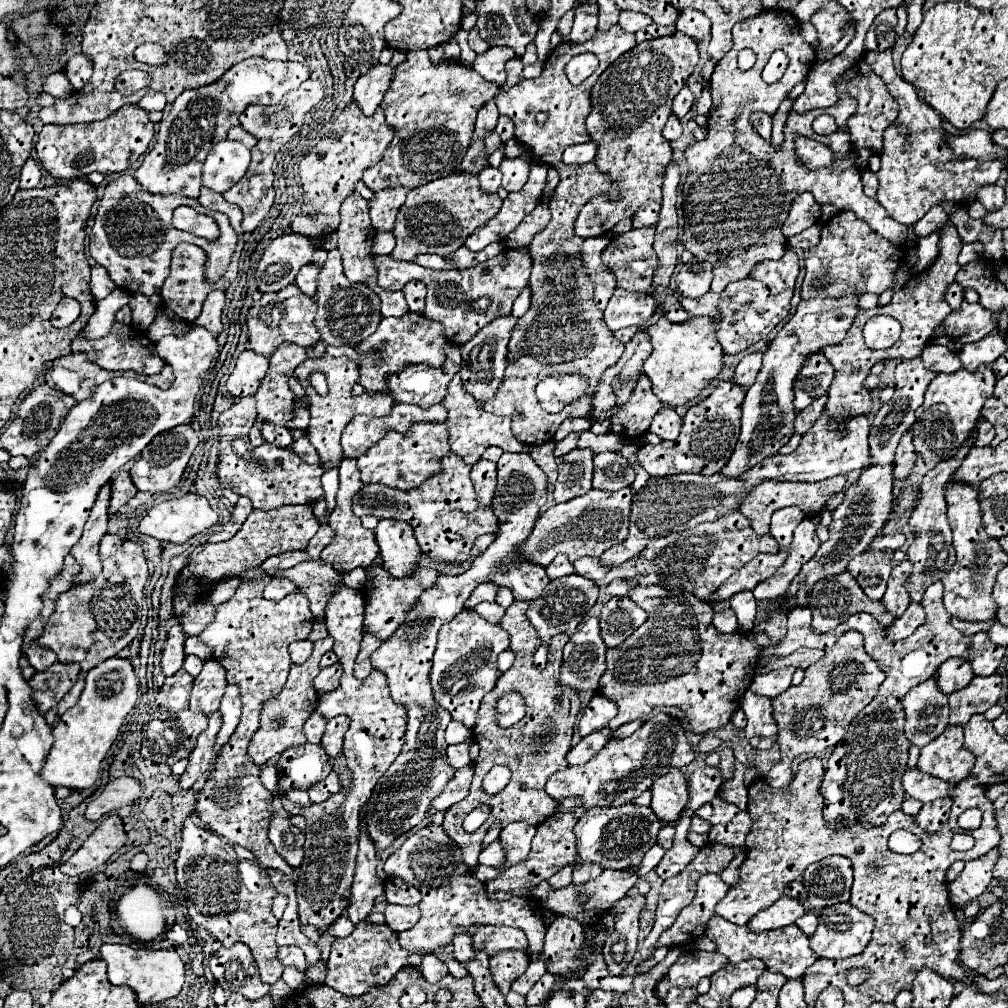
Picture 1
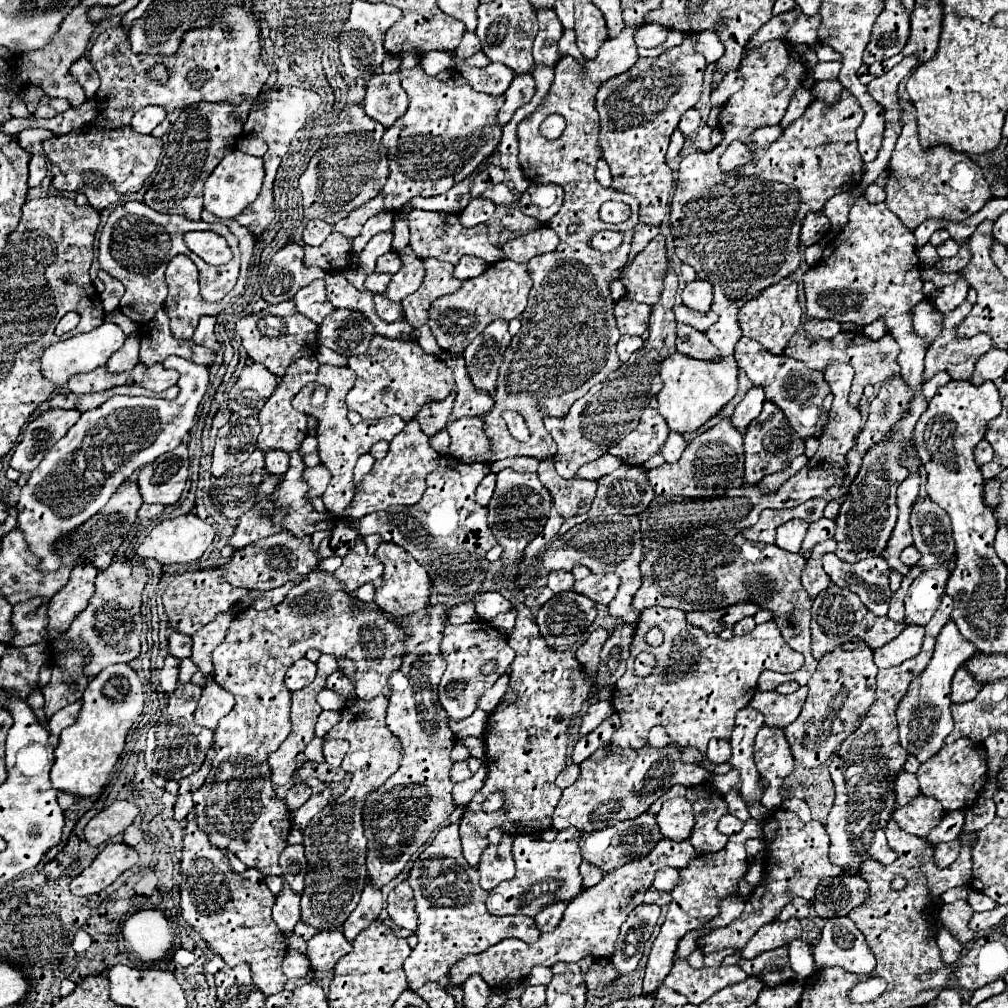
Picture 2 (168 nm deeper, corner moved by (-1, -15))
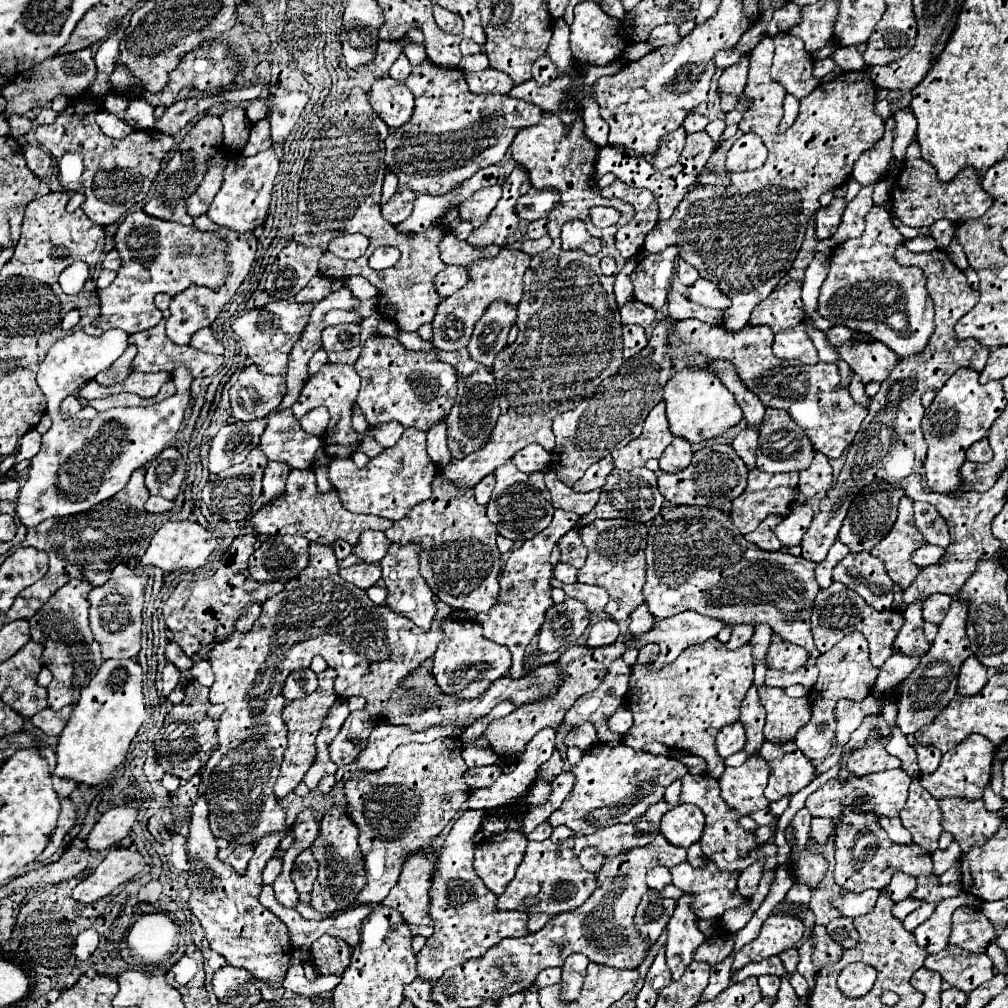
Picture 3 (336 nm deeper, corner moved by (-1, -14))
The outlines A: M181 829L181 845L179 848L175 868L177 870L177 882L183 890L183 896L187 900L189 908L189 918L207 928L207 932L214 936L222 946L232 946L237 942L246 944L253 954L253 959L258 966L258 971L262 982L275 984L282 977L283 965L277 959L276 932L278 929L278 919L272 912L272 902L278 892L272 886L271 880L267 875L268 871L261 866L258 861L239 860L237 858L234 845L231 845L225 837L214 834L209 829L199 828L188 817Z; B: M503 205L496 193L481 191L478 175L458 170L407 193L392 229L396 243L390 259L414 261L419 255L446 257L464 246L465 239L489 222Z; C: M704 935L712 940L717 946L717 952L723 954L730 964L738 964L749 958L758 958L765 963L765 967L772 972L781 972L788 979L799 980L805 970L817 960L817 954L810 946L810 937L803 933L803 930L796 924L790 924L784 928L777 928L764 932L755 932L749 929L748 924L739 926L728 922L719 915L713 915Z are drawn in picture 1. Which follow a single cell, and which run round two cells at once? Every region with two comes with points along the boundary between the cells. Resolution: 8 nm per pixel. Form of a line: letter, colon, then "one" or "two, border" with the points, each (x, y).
A: one
B: one
C: one

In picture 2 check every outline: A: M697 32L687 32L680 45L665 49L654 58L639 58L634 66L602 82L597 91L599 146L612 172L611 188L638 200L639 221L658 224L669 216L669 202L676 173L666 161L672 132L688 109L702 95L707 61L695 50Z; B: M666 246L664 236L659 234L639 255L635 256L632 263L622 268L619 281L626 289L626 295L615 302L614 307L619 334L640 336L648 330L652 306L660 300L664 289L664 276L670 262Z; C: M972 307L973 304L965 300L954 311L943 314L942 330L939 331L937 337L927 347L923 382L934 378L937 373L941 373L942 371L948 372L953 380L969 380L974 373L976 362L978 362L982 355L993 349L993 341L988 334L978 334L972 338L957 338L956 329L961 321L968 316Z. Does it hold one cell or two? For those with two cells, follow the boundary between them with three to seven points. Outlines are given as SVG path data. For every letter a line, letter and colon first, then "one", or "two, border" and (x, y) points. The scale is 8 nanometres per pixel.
A: one
B: two, border (625, 297), (638, 302), (651, 306)
C: one

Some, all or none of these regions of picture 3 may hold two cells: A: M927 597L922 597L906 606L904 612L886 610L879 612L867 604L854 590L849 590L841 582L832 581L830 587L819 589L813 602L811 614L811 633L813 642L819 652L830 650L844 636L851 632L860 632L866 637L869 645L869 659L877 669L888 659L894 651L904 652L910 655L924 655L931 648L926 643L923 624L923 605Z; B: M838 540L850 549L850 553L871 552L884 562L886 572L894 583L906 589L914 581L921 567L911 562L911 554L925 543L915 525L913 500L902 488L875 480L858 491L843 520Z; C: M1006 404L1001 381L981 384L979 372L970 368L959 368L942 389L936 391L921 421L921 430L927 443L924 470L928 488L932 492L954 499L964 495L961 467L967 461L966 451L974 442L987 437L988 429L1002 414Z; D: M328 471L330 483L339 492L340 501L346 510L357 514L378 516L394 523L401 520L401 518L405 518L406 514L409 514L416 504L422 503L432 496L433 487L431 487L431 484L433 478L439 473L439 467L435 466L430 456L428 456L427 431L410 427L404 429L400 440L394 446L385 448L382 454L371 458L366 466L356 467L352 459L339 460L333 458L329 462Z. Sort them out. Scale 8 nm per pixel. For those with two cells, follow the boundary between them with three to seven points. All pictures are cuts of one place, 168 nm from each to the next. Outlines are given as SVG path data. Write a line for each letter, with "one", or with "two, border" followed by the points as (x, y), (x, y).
A: two, border (903, 612), (904, 623), (898, 630), (893, 642), (895, 650)
B: two, border (905, 495), (898, 501), (894, 523), (887, 534), (871, 551)
C: one
D: one

